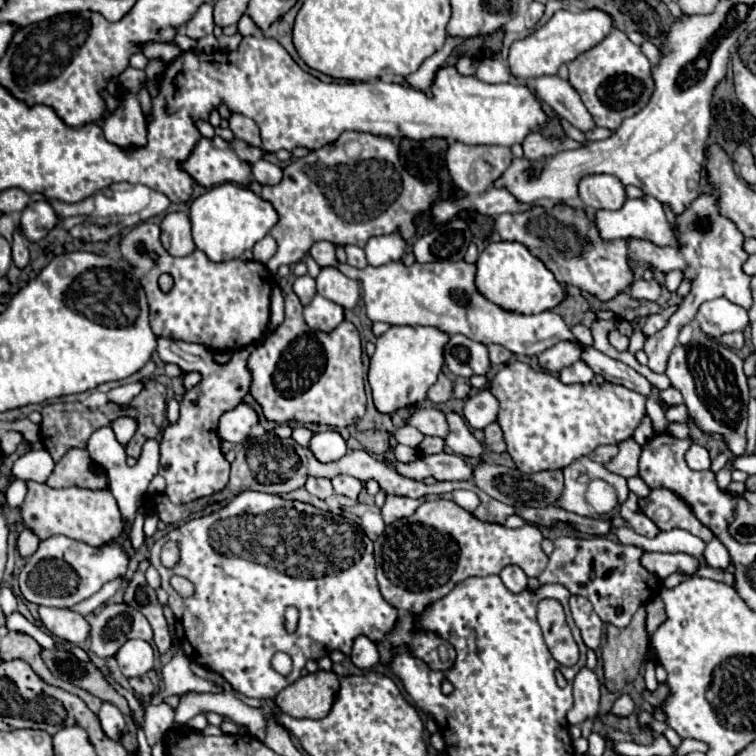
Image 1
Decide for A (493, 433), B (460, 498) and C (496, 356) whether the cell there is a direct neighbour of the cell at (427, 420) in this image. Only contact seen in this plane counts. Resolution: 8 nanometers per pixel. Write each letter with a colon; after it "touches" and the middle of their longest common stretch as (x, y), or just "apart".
A: apart
B: apart
C: apart

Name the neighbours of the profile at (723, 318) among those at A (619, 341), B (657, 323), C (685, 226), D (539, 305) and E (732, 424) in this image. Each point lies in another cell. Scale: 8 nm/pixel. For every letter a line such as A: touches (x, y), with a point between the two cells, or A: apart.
A: apart
B: apart
C: touches (720, 297)
D: apart
E: touches (709, 337)

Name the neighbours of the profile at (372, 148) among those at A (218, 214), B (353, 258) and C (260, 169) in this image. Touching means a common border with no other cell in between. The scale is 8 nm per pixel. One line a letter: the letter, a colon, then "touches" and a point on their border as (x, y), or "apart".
A: touches (273, 209)
B: touches (355, 245)
C: touches (277, 182)

